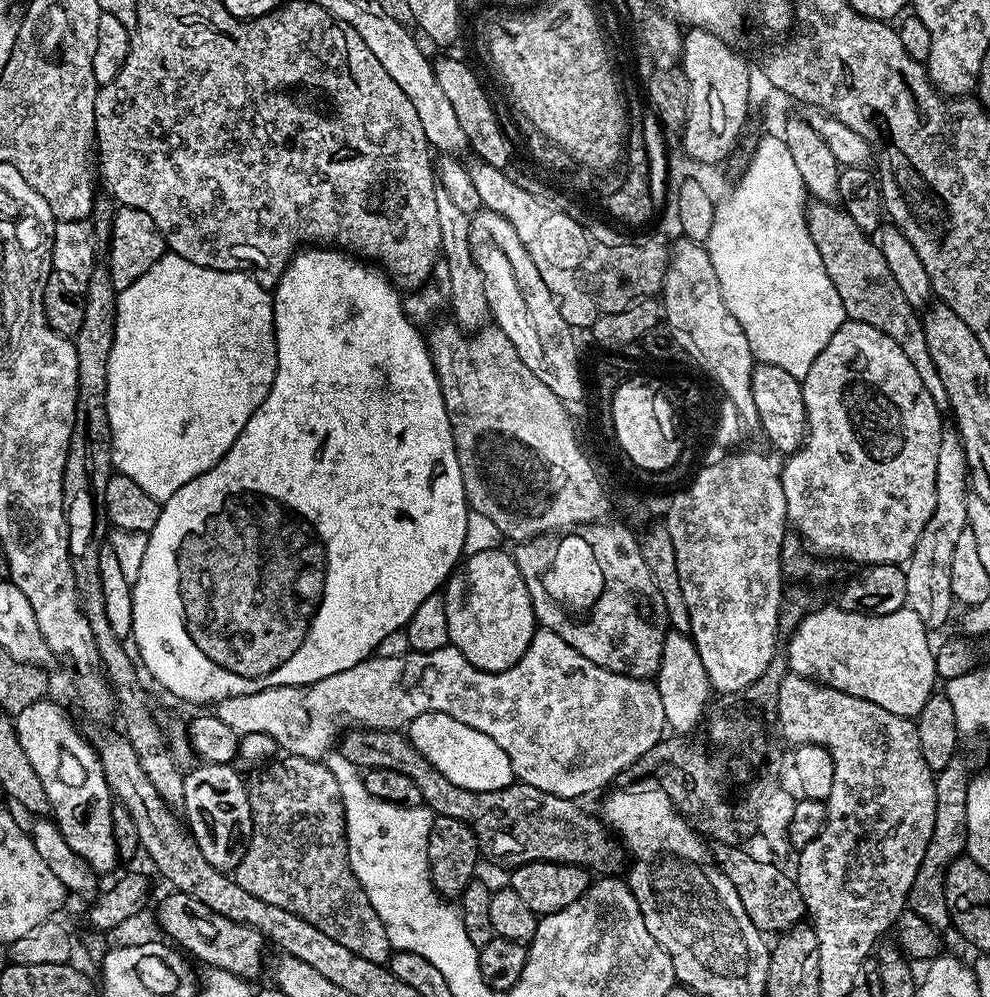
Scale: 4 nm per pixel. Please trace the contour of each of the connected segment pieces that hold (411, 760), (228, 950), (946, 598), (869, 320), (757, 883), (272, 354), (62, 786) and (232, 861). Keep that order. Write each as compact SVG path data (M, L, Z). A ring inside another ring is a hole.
M352 726L339 737L338 750L342 758L355 768L398 770L406 774L406 778L411 778L418 785L418 790L422 790L424 804L436 816L466 822L466 826L474 830L481 853L496 864L505 864L505 869L549 860L555 864L578 864L608 878L625 871L626 849L623 843L599 815L591 816L586 809L579 808L576 800L567 800L558 794L519 782L502 790L466 790L462 786L454 786L446 774L438 774L438 770L434 770L434 766L418 754L416 747L400 730Z
M175 890L169 893L169 896L156 908L156 920L160 923L161 930L169 936L165 937L177 949L187 953L193 961L196 959L209 964L207 966L209 969L229 972L241 980L255 981L260 967L263 964L265 967L266 964L266 956L264 960L266 939L263 934L248 925L231 921L215 910L210 910L203 902L198 902L198 898L190 898L190 894L182 894Z
M948 426L940 433L934 514L930 514L930 522L926 522L912 556L906 561L904 568L907 607L912 608L914 614L918 614L918 618L922 618L929 630L949 623L948 615L952 612L952 604L954 605L950 586L950 562L954 562L954 546L958 543L958 537L968 528L966 506L969 495L968 463L964 447L960 444L960 433L955 427Z
M813 199L807 205L806 211L810 238L814 238L814 246L818 246L822 266L826 266L826 274L830 274L830 282L834 282L834 290L838 290L838 298L842 298L845 317L858 322L866 322L870 326L874 326L874 330L882 330L882 334L894 338L894 342L898 342L902 354L906 354L906 358L910 358L914 370L918 370L918 378L922 378L922 382L926 386L926 390L930 390L934 402L938 406L947 405L948 395L942 386L942 378L938 378L938 366L934 366L934 358L930 358L930 349L926 347L924 321L906 302L898 282L894 282L894 274L890 274L890 266L886 266L886 258L882 258L879 243L872 241L871 244L868 241L871 240L869 233L862 231L854 222L854 218L850 218L850 214L846 214L843 207L837 206L835 203Z
M713 843L710 856L717 868L721 868L734 882L734 890L738 890L738 898L742 898L742 907L750 914L750 922L765 934L781 934L799 925L805 919L804 899L798 890L795 879L788 876L776 864L768 860L755 860L740 846Z
M165 251L162 258L158 258L158 262L154 262L154 266L150 266L150 270L146 270L146 274L142 274L142 278L138 278L130 286L126 286L126 290L118 293L116 298L116 325L114 326L114 340L110 346L110 360L106 366L106 414L108 415L108 425L110 426L110 438L112 439L112 467L119 475L126 478L132 478L134 482L138 482L138 486L142 486L142 490L146 490L146 494L150 494L150 498L161 502L170 499L175 492L182 490L182 486L186 486L186 482L190 482L194 478L198 478L198 474L206 474L206 470L210 470L222 457L230 450L230 446L234 446L234 442L238 438L238 434L242 434L242 426L246 426L246 422L250 422L250 418L254 414L254 410L258 410L258 406L262 406L262 402L266 398L266 394L270 394L270 386L276 377L276 331L274 330L274 314L272 313L272 297L269 289L264 288L258 282L254 282L254 278L250 278L244 272L223 272L222 270L210 270L202 266L194 266L194 262L186 262L186 258L182 258L177 252Z
M52 698L26 706L26 710L15 713L14 719L18 742L22 742L22 750L26 750L26 758L30 758L30 766L34 766L34 774L38 774L46 790L51 819L92 872L110 871L118 864L111 822L114 797L108 788L102 762L87 735L76 729L75 722L64 713L63 706L55 704Z
M200 762L197 765L184 778L183 819L196 840L202 858L206 858L210 866L222 873L235 873L246 854L248 839L252 833L252 811L245 777L240 777L232 764Z

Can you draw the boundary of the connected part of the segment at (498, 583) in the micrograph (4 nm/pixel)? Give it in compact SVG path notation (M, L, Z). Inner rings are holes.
M503 547L485 550L467 557L448 577L442 588L446 606L446 626L451 647L456 648L478 670L501 672L510 670L526 654L534 634L538 631L536 611L526 590L526 582L516 565L515 555Z

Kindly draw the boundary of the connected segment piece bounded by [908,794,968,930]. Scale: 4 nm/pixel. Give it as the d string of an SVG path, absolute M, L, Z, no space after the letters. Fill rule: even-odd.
M938 794L935 798L935 820L934 832L931 834L930 843L926 848L925 857L915 875L914 885L911 887L911 894L908 895L908 906L916 915L921 916L930 927L936 930L949 929L951 920L949 918L949 908L945 906L942 898L932 900L932 885L943 877L945 869L950 862L960 855L963 855L964 847L967 845L968 827L966 826L966 808L964 806L964 796L944 796Z

